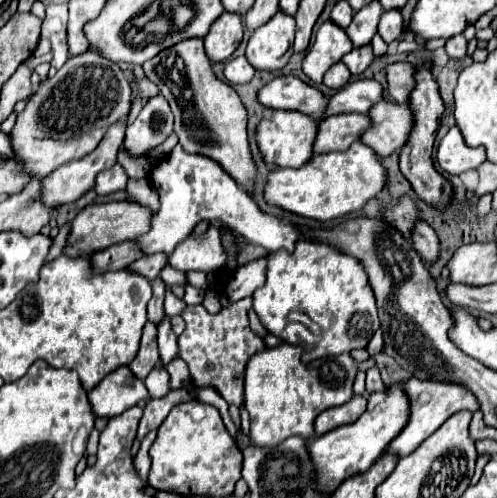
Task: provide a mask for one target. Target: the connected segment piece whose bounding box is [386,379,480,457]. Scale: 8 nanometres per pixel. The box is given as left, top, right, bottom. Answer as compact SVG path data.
M410 379L402 385L408 401L410 401L410 419L406 427L390 441L386 447L388 455L398 455L406 457L410 455L424 439L428 439L448 417L452 417L458 411L476 411L480 405L476 397L462 385L452 385L452 383L436 383L436 381L420 381L420 379Z

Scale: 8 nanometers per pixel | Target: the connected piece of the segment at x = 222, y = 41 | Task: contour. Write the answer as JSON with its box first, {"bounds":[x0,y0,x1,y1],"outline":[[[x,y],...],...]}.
{"bounds":[204,13,242,63],"outline":[[[222,13],[204,37],[206,55],[212,63],[226,61],[242,41],[242,21],[236,13]]]}

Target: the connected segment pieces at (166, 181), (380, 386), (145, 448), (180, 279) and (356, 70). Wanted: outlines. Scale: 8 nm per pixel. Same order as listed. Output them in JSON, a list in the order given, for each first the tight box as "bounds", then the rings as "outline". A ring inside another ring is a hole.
[{"bounds":[138,143,300,253],"outline":[[[180,143],[170,151],[170,155],[156,163],[148,173],[150,183],[154,185],[160,197],[160,211],[152,217],[152,227],[138,241],[144,253],[172,253],[178,243],[182,243],[194,229],[198,221],[220,221],[226,227],[234,229],[246,241],[264,247],[268,253],[276,253],[278,249],[294,249],[294,241],[300,237],[292,225],[282,223],[280,219],[258,209],[252,197],[242,191],[216,161],[208,157],[200,157],[194,153],[184,153]]]},{"bounds":[366,367,388,393],"outline":[[[370,367],[366,371],[366,393],[376,393],[376,391],[386,391],[388,387],[380,379],[378,367]]]},{"bounds":[134,430,157,480],"outline":[[[153,430],[146,435],[141,441],[140,449],[138,449],[138,453],[136,453],[136,457],[134,457],[134,465],[136,465],[136,473],[139,476],[146,480],[148,478],[149,470],[150,470],[150,456],[149,449],[154,442],[157,436],[157,430]]]},{"bounds":[160,265,186,287],"outline":[[[166,265],[166,267],[160,271],[160,277],[164,279],[164,283],[166,283],[168,287],[174,287],[174,285],[186,287],[186,277],[184,277],[184,273],[178,271],[178,269],[174,269],[174,267],[170,267],[170,265]]]},{"bounds":[342,43,374,75],"outline":[[[370,43],[362,45],[362,47],[356,47],[356,49],[352,49],[350,53],[346,53],[342,57],[342,61],[348,65],[352,75],[360,75],[372,63],[372,59],[374,59],[374,53],[372,53],[372,45]]]}]

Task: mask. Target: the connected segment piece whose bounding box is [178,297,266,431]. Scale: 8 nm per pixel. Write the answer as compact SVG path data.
M252 297L240 299L236 303L232 303L230 307L224 307L218 315L210 315L202 305L192 305L186 307L182 317L186 321L186 329L184 333L178 337L178 345L180 345L180 357L188 363L192 379L198 387L204 385L214 385L220 395L228 401L230 405L230 415L232 421L236 423L238 431L240 431L240 405L244 401L244 367L246 361L262 351L266 345L264 341L252 333L250 323L248 323L248 311L252 309Z

